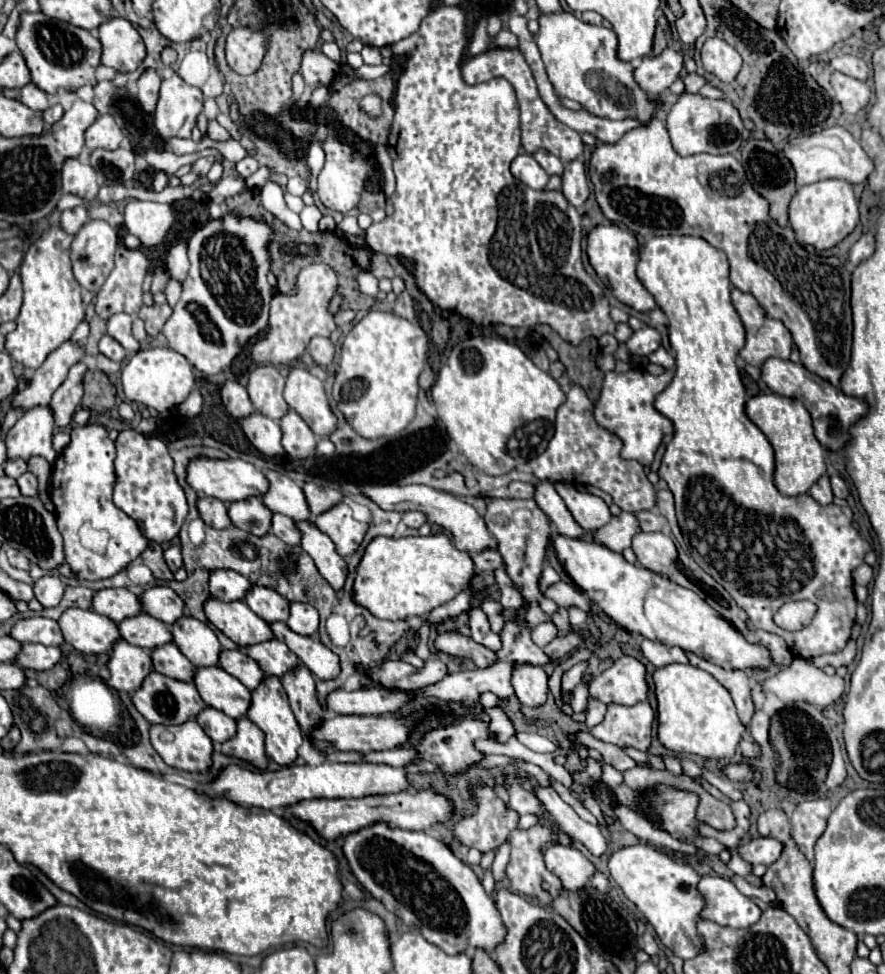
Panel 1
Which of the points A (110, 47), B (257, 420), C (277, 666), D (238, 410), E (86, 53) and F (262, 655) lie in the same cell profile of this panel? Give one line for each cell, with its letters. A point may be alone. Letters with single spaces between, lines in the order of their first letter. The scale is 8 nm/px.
A
B
C F
D
E

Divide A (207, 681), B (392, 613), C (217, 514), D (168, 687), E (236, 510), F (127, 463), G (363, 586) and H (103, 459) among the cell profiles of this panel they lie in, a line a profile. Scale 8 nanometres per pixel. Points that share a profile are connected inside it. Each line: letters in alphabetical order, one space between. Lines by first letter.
A
B G
C
D
E
F
H

